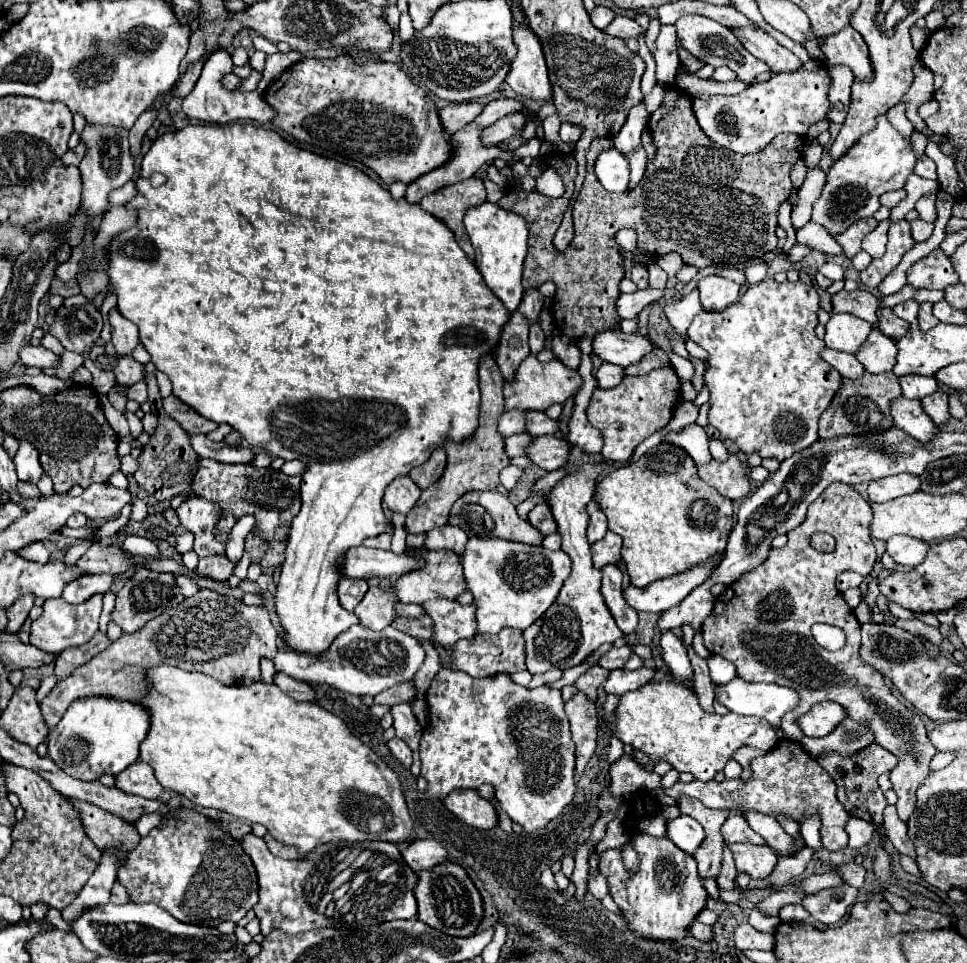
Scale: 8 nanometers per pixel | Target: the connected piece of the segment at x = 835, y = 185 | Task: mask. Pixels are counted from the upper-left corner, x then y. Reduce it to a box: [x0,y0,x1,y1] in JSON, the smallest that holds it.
[812,114,916,234]

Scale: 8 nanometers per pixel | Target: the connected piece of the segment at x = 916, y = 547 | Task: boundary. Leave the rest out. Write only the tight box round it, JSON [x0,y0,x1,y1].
[886,536,930,566]

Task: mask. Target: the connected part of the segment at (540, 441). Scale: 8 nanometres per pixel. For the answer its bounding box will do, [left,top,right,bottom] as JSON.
[528,436,572,472]

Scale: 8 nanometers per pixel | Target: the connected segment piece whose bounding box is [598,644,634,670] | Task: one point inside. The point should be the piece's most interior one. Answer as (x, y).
(617, 657)

